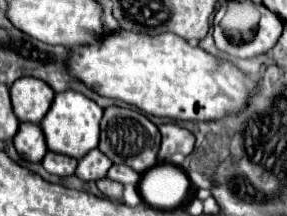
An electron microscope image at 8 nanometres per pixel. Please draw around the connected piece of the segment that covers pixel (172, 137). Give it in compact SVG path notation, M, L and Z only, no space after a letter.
M167 122L167 124L161 124L159 126L159 132L161 132L159 160L165 160L167 156L171 156L175 152L181 152L185 156L191 154L193 144L195 144L195 136L189 130L181 128L175 122Z

